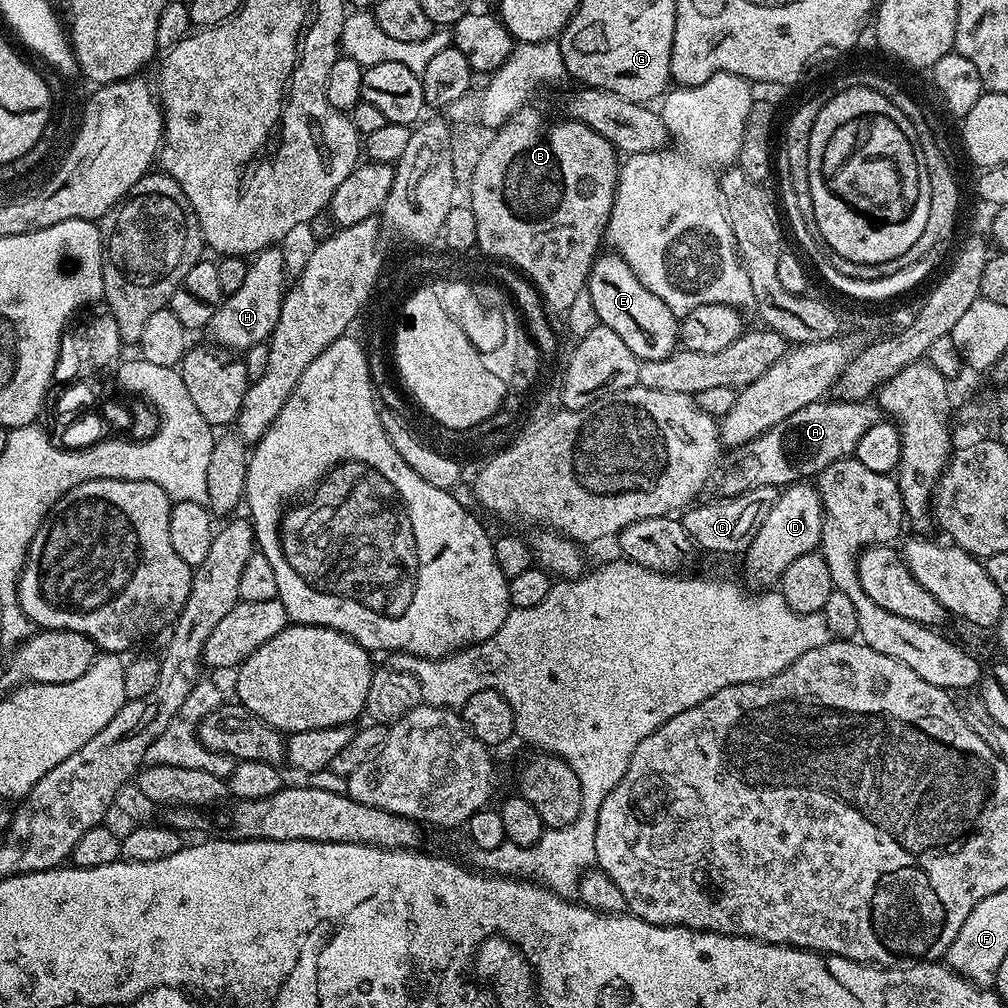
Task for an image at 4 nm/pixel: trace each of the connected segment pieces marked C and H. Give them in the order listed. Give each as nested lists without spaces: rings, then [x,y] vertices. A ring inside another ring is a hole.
[[[758,486],[758,490],[750,490],[741,496],[715,498],[709,504],[696,502],[683,513],[682,523],[697,549],[743,554],[747,552],[754,534],[758,534],[758,526],[766,522],[766,514],[770,514],[770,506],[774,506],[777,495],[778,490],[774,486]]]
[[[279,247],[265,248],[251,257],[246,278],[242,287],[234,290],[234,294],[225,296],[214,310],[206,329],[211,343],[222,348],[231,348],[240,354],[255,344],[263,344],[271,336],[278,322],[278,314],[282,310],[282,302],[286,291],[284,284],[284,256]]]

